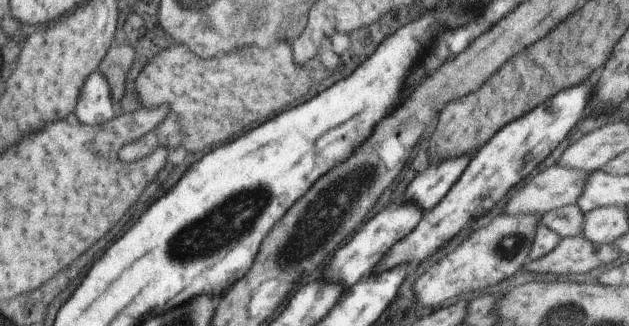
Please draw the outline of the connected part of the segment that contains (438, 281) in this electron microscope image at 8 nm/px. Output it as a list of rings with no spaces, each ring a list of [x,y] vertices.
[[[503,213],[490,220],[487,226],[473,230],[466,242],[462,242],[454,252],[442,258],[442,262],[434,264],[416,280],[414,290],[418,296],[418,304],[435,308],[460,294],[475,293],[483,288],[491,290],[503,280],[512,277],[528,262],[534,232],[541,218],[538,214],[510,216]]]

